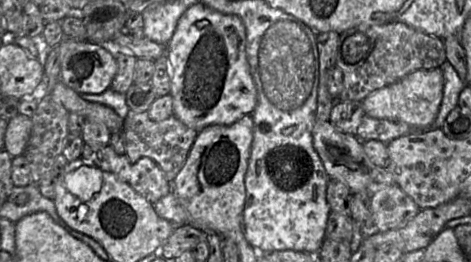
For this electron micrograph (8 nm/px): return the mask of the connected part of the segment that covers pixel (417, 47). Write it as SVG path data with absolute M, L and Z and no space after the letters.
M402 22L359 25L339 35L336 66L343 73L340 101L363 101L371 92L418 69L434 69L446 61L443 40Z

